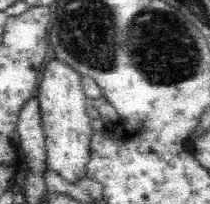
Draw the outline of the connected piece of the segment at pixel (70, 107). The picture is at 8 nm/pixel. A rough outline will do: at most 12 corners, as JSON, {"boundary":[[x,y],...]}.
{"boundary":[[60,60],[40,76],[47,169],[85,178],[91,124],[82,75]]}

